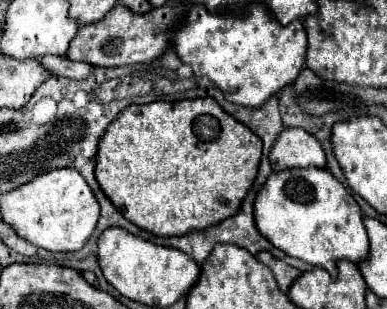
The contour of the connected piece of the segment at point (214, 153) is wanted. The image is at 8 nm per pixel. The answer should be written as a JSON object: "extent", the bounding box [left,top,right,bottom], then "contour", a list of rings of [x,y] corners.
{"extent":[94,99,262,235],"contour":[[[182,99],[174,103],[154,101],[130,105],[110,123],[102,141],[98,141],[98,157],[94,175],[110,203],[134,225],[158,235],[184,235],[194,229],[206,229],[232,217],[258,171],[262,141],[240,121],[230,117],[214,99]]]}

